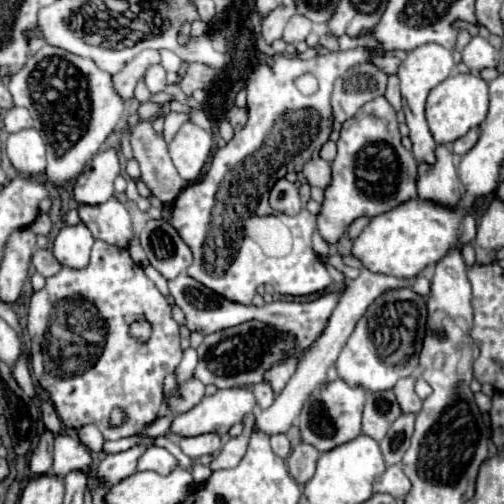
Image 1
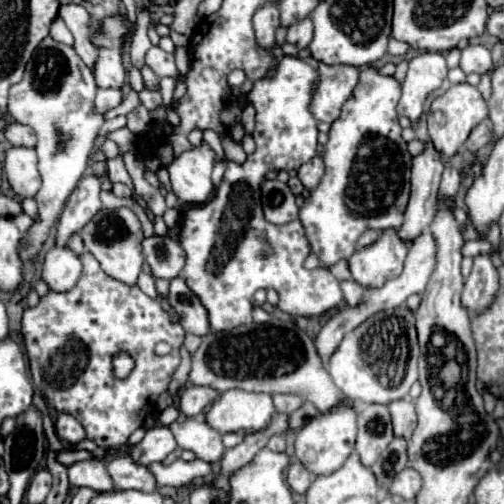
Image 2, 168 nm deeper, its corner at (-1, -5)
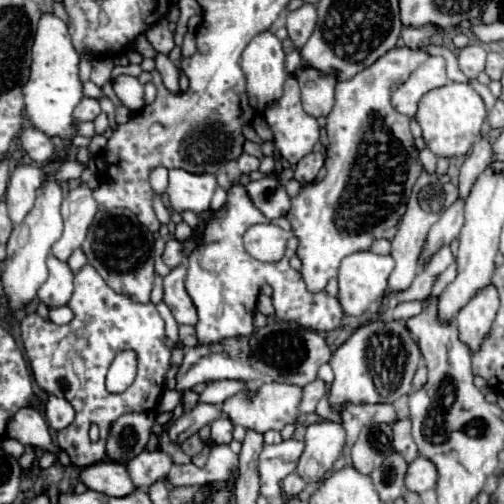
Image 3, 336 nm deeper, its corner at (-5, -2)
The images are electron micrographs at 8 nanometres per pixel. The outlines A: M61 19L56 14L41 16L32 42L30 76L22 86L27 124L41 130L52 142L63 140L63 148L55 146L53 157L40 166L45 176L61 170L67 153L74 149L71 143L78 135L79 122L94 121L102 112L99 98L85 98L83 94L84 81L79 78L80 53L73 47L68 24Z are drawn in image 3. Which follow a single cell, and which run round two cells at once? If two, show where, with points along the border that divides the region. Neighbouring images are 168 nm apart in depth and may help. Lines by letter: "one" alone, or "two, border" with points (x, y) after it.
A: two, border (84, 96), (72, 113), (79, 121)

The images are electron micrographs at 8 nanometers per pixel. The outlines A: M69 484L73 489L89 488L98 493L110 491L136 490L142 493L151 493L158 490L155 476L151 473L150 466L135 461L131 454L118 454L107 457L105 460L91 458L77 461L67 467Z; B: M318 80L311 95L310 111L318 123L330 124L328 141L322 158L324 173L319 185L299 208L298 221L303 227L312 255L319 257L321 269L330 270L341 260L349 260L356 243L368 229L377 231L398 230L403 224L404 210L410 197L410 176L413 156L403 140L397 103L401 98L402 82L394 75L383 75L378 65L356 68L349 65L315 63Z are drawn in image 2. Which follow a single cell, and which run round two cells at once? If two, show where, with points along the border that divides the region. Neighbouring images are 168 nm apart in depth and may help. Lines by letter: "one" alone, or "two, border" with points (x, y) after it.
A: two, border (105, 460), (105, 467), (113, 482), (114, 489)
B: two, border (360, 68), (358, 70), (358, 78), (350, 95), (340, 106), (338, 115), (329, 123)

